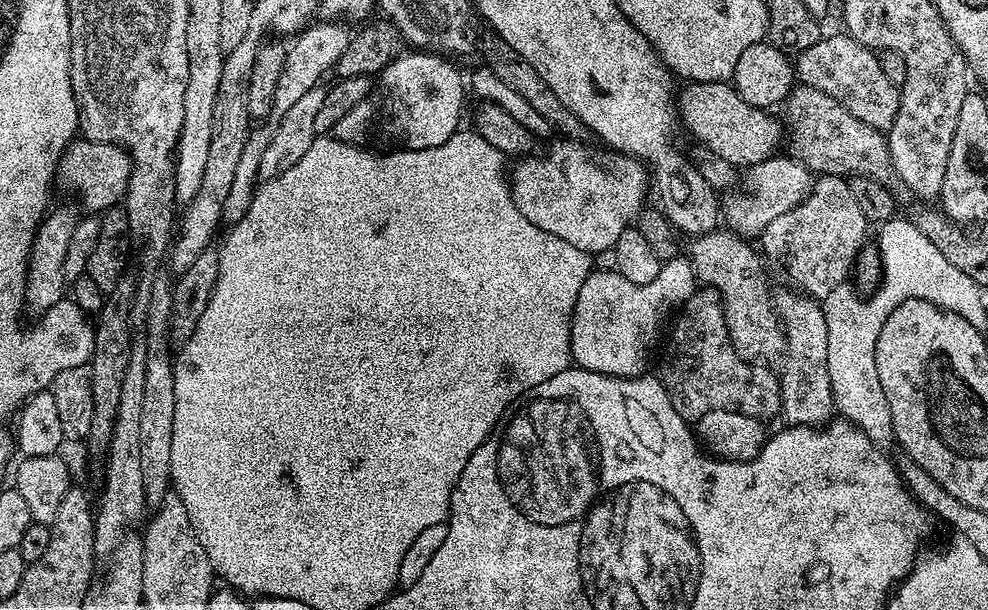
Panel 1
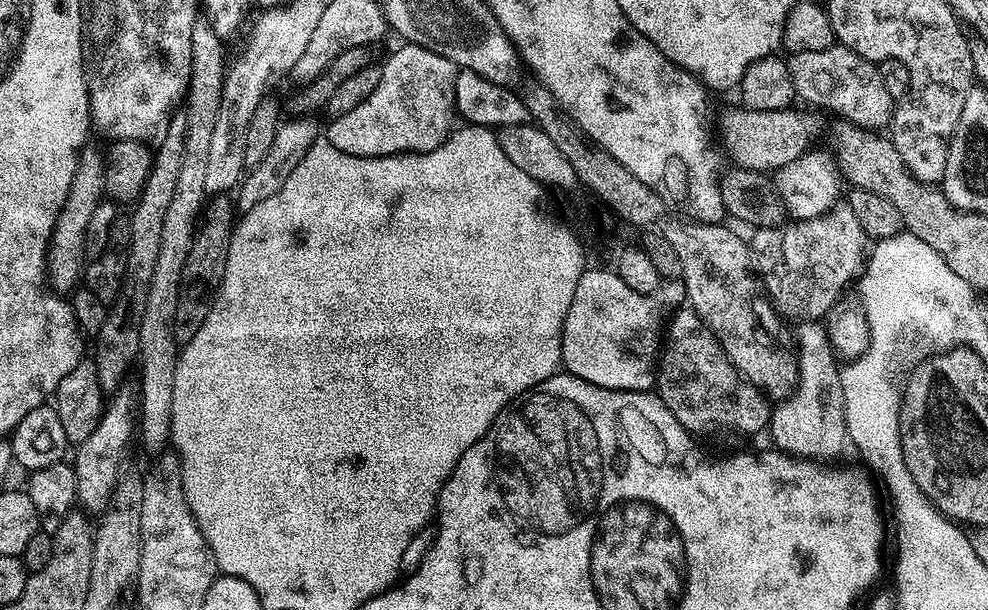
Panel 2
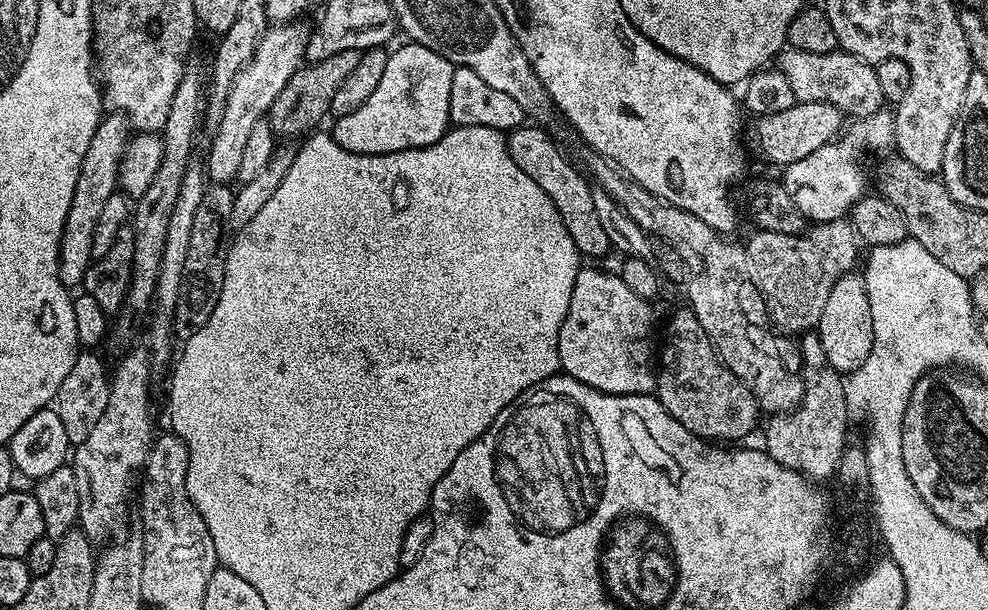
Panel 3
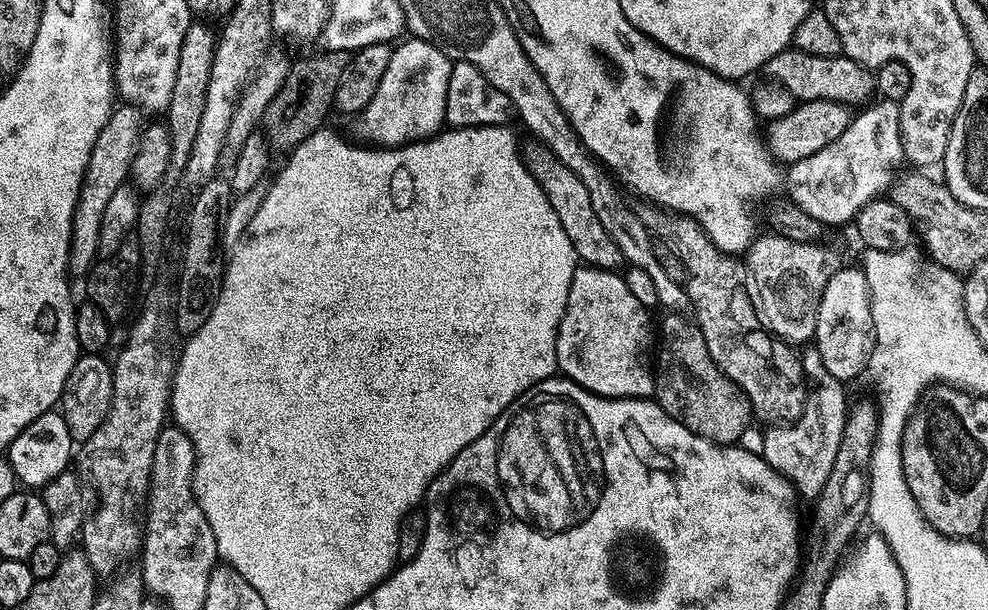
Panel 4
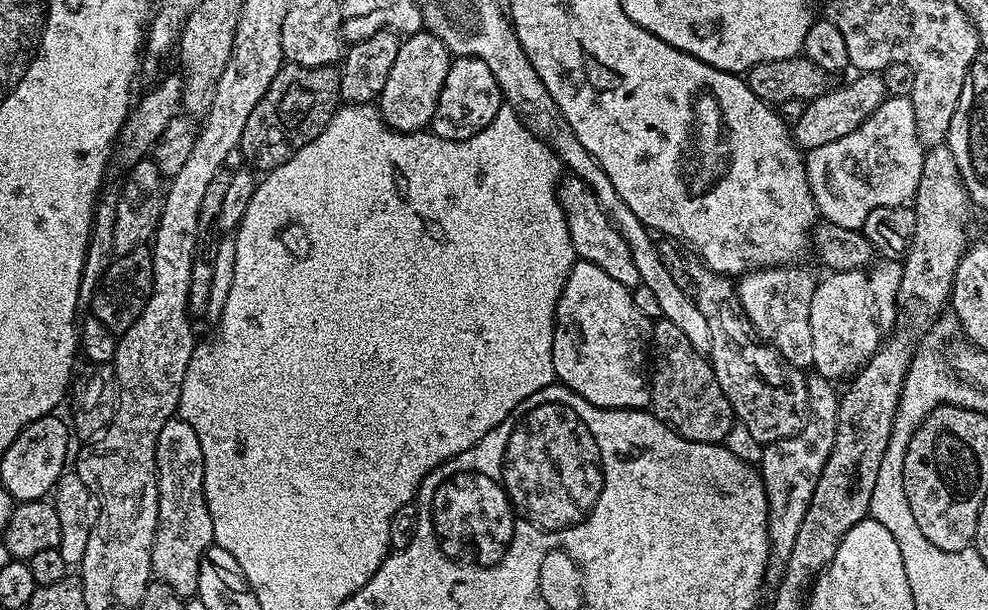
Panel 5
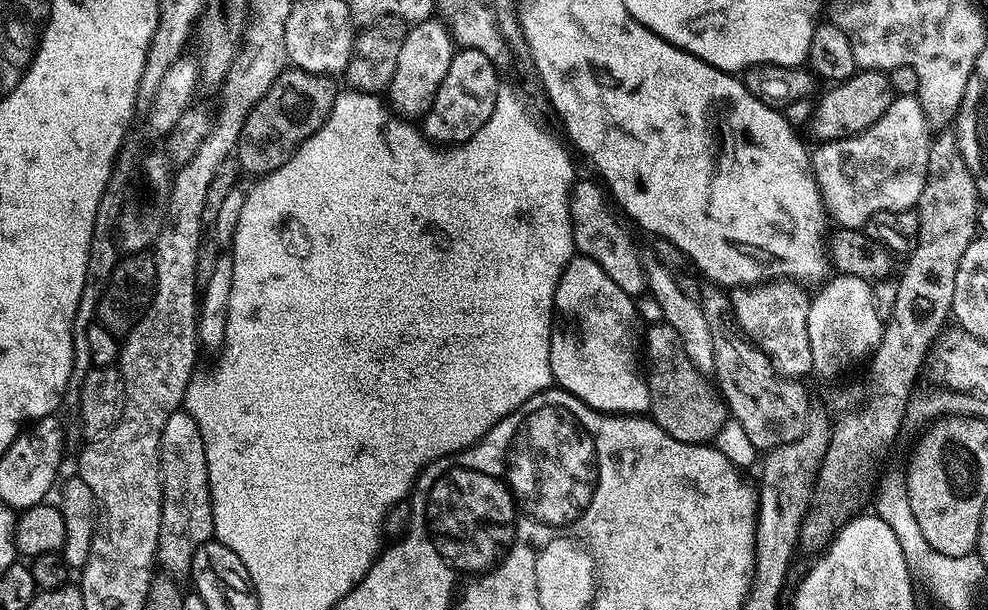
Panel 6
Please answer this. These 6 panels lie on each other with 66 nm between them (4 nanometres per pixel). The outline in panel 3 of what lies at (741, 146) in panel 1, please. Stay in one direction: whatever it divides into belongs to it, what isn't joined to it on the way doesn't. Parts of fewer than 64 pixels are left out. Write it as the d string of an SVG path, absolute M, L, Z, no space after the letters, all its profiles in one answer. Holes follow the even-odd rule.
M805 100L790 106L790 110L782 110L779 114L766 114L755 121L756 129L752 136L756 139L756 148L772 164L787 166L798 162L798 158L806 158L806 154L814 154L821 146L833 143L841 135L840 127L846 121L845 113L826 102L810 102Z

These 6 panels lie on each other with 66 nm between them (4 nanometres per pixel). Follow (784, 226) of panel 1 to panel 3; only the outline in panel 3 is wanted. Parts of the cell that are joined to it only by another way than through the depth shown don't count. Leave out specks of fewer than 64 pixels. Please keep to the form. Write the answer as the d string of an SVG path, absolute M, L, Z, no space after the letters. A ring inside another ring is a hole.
M841 218L813 223L807 231L796 236L759 230L753 233L748 244L746 243L746 272L750 277L751 287L757 288L764 295L764 304L768 307L773 322L777 324L773 325L784 334L803 334L815 329L834 284L840 276L851 273L856 268L856 229L847 219Z

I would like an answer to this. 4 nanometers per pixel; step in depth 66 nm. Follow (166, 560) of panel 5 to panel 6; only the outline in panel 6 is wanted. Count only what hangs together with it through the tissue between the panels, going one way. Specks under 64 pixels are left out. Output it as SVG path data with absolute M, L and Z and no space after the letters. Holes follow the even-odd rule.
M183 410L170 414L170 418L166 418L166 426L162 426L160 477L162 478L162 526L158 534L156 559L165 573L187 573L192 567L192 559L198 546L213 539L214 514L210 498L210 478L206 466L206 446L202 446L202 434L198 422L194 422L194 418Z

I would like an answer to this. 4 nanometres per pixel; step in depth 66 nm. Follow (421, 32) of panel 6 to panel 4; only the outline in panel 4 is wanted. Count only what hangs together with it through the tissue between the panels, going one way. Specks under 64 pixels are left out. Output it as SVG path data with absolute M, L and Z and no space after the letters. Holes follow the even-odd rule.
M408 38L397 43L382 83L362 113L360 128L372 139L369 141L376 146L399 146L437 135L445 127L446 86L450 86L452 66L453 61L430 42Z

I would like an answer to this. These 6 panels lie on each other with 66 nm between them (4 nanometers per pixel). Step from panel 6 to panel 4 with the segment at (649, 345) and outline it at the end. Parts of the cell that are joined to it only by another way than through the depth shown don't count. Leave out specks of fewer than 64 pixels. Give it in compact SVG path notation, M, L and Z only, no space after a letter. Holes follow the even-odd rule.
M680 314L665 317L658 324L658 351L654 356L656 403L696 436L715 444L735 445L742 430L746 430L753 419L748 399L733 380L722 374L714 358L710 358L710 350L706 350L699 328Z

